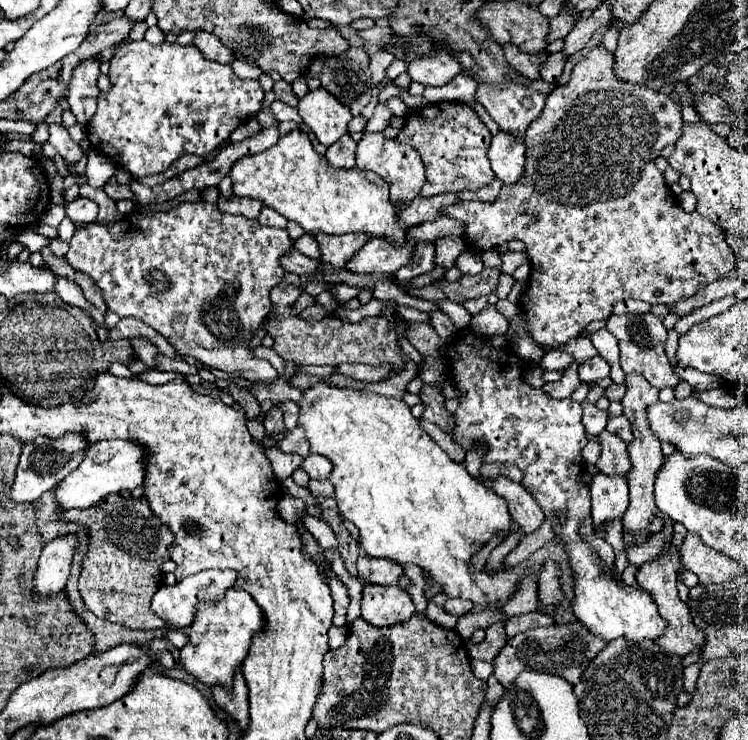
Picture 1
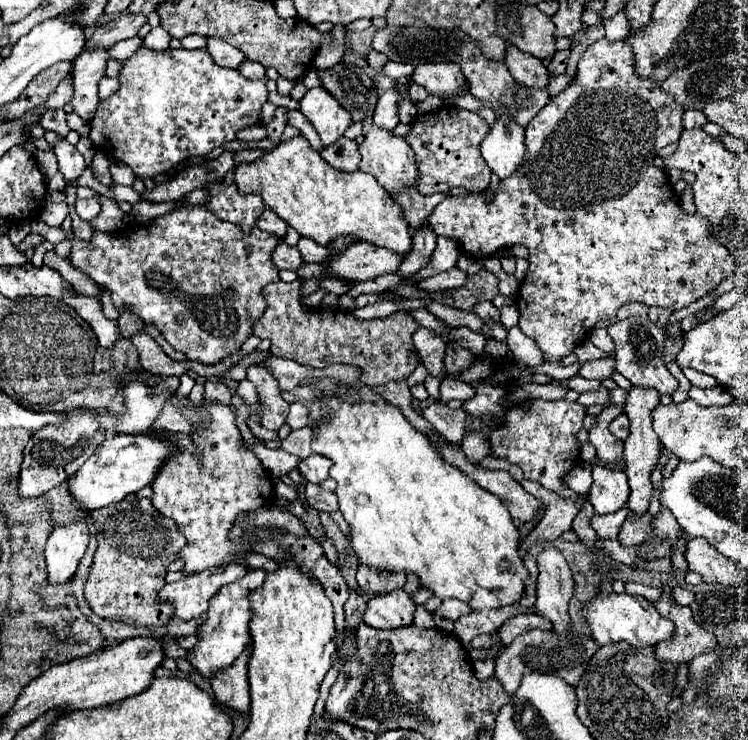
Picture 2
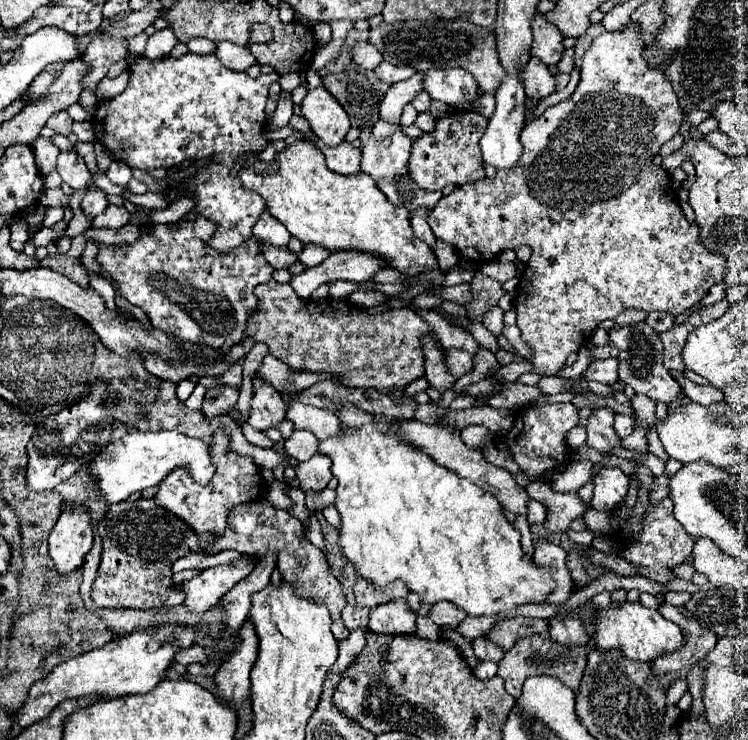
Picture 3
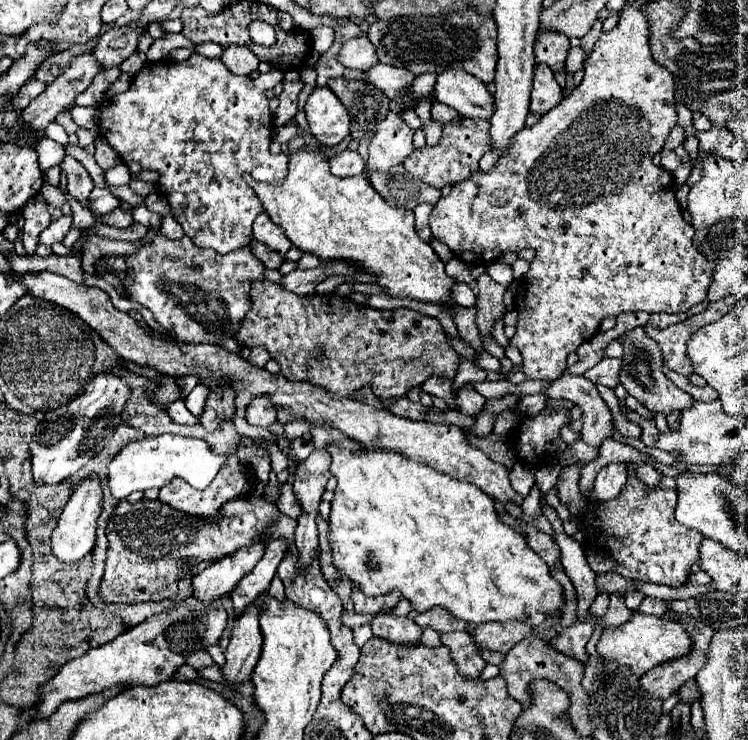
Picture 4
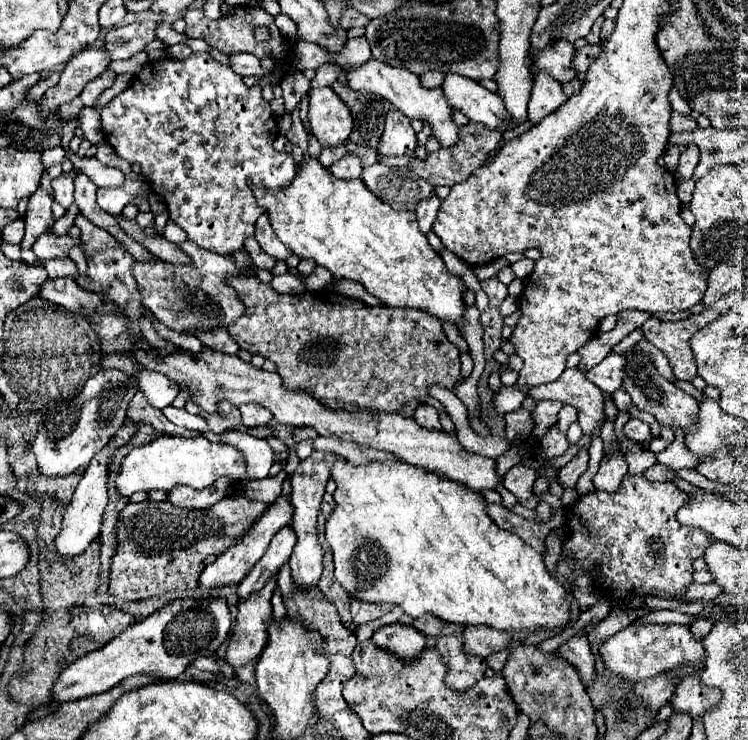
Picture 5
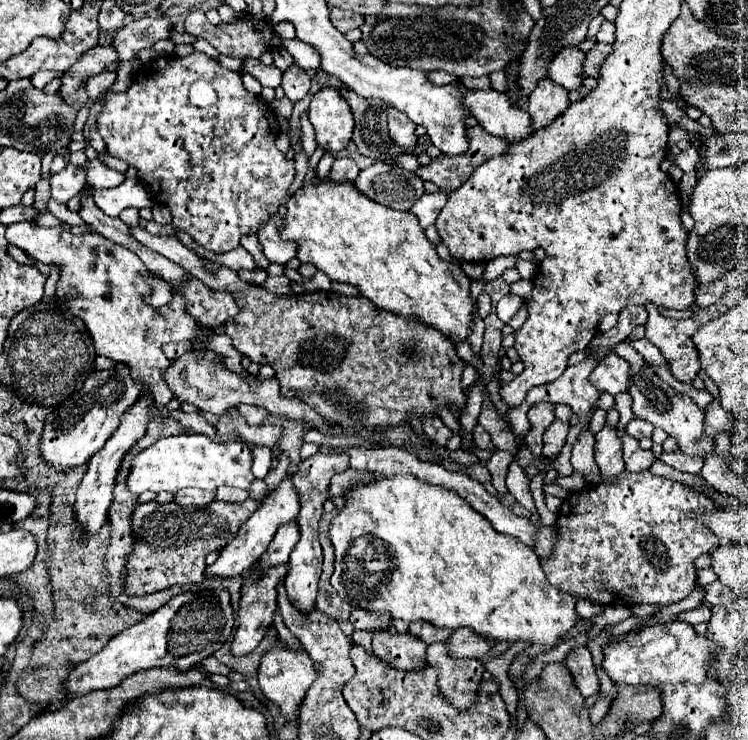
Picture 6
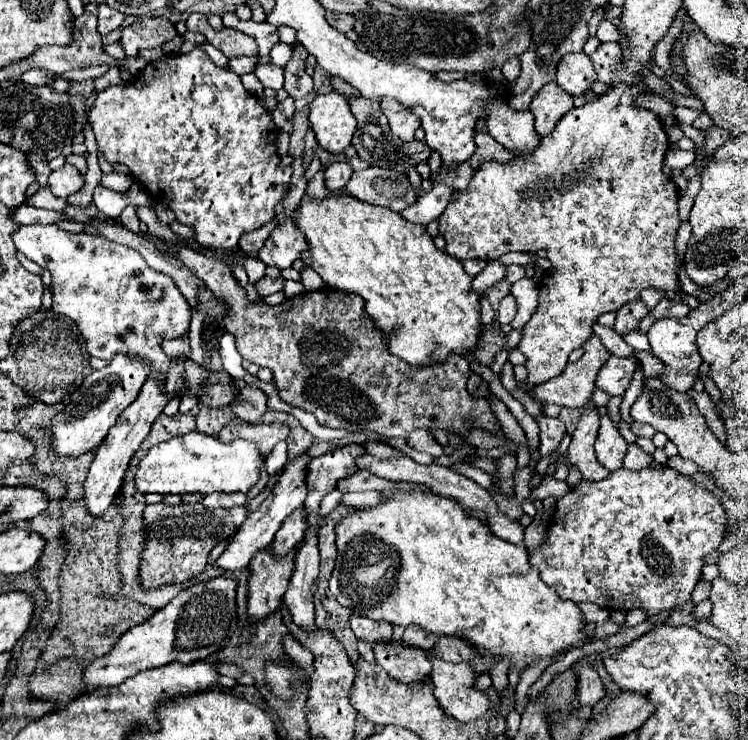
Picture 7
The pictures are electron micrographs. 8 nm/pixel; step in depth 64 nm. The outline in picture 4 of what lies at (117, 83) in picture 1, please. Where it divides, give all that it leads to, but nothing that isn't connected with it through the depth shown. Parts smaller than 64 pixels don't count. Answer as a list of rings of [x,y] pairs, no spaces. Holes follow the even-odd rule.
[[[196,52],[184,62],[174,62],[174,60],[148,62],[148,64],[144,64],[144,68],[138,74],[134,74],[130,90],[126,90],[126,92],[122,92],[118,96],[106,98],[100,104],[100,136],[104,140],[108,140],[108,144],[120,154],[120,158],[124,162],[138,162],[144,170],[152,170],[152,172],[160,174],[160,178],[156,182],[158,190],[168,198],[168,204],[172,208],[172,214],[174,214],[176,222],[180,222],[180,226],[192,238],[192,242],[196,242],[196,246],[212,248],[212,250],[216,250],[220,254],[228,254],[232,250],[238,250],[238,248],[244,248],[244,246],[250,244],[250,240],[252,240],[252,222],[256,220],[258,214],[264,212],[260,200],[256,198],[254,190],[248,188],[242,174],[248,172],[258,182],[278,182],[278,180],[286,178],[286,174],[288,174],[288,154],[276,154],[276,156],[270,154],[270,142],[274,138],[274,124],[272,124],[270,108],[268,108],[268,98],[264,96],[264,92],[268,88],[274,88],[278,82],[282,82],[282,78],[284,78],[284,72],[278,70],[278,68],[272,68],[270,72],[260,74],[254,80],[250,76],[236,76],[224,66],[222,60],[210,60],[210,58],[206,58],[202,54],[196,54]]]

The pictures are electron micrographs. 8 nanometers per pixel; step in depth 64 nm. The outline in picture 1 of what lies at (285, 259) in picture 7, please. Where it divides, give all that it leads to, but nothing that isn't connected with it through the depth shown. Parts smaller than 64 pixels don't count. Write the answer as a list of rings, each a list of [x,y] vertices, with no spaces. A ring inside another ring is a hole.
[[[268,206],[262,208],[262,212],[258,216],[258,222],[262,226],[272,226],[272,228],[286,228],[286,224],[288,224],[288,220],[284,216],[280,216],[276,210],[272,210]]]

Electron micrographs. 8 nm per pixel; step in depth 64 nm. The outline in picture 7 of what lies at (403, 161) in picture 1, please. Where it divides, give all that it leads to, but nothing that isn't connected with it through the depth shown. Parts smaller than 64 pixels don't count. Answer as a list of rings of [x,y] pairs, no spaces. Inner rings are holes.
[[[382,98],[380,108],[390,122],[392,134],[402,138],[404,142],[414,140],[414,132],[420,126],[420,118],[416,118],[416,114],[410,114],[410,110],[404,110],[404,106],[394,102],[394,98]]]

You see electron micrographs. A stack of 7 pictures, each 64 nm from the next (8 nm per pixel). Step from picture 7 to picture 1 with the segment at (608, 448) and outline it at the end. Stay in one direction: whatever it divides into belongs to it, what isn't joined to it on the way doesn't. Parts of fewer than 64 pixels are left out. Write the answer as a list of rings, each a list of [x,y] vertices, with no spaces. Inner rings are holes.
[[[598,472],[590,484],[590,496],[596,536],[604,536],[598,528],[608,520],[622,518],[628,508],[628,482],[626,478]]]

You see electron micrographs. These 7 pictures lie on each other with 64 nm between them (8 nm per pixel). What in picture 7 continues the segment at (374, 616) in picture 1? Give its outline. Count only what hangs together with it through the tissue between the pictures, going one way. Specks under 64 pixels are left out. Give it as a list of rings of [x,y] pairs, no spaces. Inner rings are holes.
[[[384,642],[374,644],[376,662],[386,670],[386,674],[404,684],[422,684],[428,682],[432,666],[426,658],[426,652],[420,648],[402,646],[392,642],[390,646]]]

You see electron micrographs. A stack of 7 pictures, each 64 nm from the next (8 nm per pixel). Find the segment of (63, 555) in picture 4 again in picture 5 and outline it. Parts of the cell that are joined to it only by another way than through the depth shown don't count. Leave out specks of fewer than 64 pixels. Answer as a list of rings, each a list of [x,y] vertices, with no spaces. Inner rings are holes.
[[[126,418],[124,426],[120,426],[120,430],[112,436],[110,444],[104,450],[100,450],[100,454],[96,454],[92,458],[92,462],[88,464],[88,468],[86,468],[86,472],[84,472],[82,480],[78,482],[78,488],[76,488],[76,492],[72,496],[72,502],[70,502],[66,514],[64,514],[62,532],[56,538],[56,548],[58,548],[58,552],[62,556],[78,556],[78,554],[82,554],[90,546],[90,542],[94,538],[98,538],[100,524],[102,524],[102,514],[104,514],[104,508],[108,504],[108,486],[106,486],[106,482],[108,482],[108,464],[110,464],[114,452],[120,446],[124,446],[128,440],[132,440],[136,436],[136,432],[138,432],[136,422]]]

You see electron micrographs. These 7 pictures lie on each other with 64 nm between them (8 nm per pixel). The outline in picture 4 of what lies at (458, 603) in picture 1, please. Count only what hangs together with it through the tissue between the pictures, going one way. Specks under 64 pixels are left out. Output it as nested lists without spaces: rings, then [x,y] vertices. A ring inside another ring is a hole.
[[[432,608],[432,610],[424,612],[424,614],[420,614],[414,622],[420,628],[432,628],[432,630],[436,630],[440,634],[444,634],[444,632],[456,632],[456,630],[464,632],[468,628],[468,624],[464,620],[448,616],[448,610],[444,610],[444,608]]]

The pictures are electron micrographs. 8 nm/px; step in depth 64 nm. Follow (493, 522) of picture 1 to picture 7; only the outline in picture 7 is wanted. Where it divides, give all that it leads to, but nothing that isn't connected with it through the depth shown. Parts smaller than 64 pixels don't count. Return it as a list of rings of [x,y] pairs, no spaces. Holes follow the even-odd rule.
[[[412,490],[412,492],[384,492],[384,496],[386,496],[386,502],[384,504],[380,504],[376,508],[360,508],[352,516],[344,518],[338,524],[338,528],[336,528],[338,558],[336,558],[334,572],[330,576],[330,594],[344,608],[350,608],[352,612],[362,614],[362,616],[366,616],[370,620],[386,620],[390,624],[402,624],[402,626],[416,624],[424,632],[430,632],[430,634],[458,636],[458,638],[466,640],[472,648],[476,648],[478,654],[486,654],[490,658],[500,658],[500,660],[510,660],[510,670],[514,670],[518,674],[526,672],[526,668],[530,664],[538,662],[540,658],[564,654],[566,648],[580,646],[580,644],[584,644],[590,638],[590,636],[582,634],[582,630],[586,628],[586,622],[584,622],[582,614],[580,614],[580,608],[574,602],[570,602],[570,600],[560,600],[560,596],[556,594],[556,590],[552,590],[550,586],[546,586],[540,580],[536,568],[530,566],[530,562],[528,562],[528,552],[526,552],[524,546],[516,546],[516,544],[510,544],[510,542],[494,536],[486,524],[482,524],[476,518],[470,518],[464,512],[464,508],[456,500],[452,500],[452,498],[444,498],[440,494],[422,492],[422,490]]]

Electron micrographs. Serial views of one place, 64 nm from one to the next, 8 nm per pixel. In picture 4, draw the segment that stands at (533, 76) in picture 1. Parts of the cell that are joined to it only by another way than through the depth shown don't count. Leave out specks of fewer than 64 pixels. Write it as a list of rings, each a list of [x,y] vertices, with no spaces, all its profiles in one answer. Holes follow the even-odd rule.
[[[536,64],[534,68],[534,88],[532,88],[532,100],[530,110],[538,116],[552,110],[556,104],[560,104],[564,98],[564,92],[560,84],[556,82],[552,70],[548,66]]]

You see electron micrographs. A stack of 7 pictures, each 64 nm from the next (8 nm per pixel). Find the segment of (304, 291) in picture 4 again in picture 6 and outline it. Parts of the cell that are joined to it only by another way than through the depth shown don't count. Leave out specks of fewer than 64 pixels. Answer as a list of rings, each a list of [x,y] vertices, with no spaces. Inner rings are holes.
[[[276,276],[276,278],[266,278],[262,284],[264,290],[272,294],[290,294],[290,280],[286,276]]]

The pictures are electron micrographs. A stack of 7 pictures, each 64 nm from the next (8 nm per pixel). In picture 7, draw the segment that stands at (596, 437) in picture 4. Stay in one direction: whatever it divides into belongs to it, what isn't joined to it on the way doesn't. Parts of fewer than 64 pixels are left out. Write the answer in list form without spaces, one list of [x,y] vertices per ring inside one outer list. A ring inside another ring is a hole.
[[[594,334],[588,338],[588,342],[584,342],[582,358],[574,364],[568,364],[560,376],[536,386],[532,398],[566,408],[584,408],[592,398],[596,374],[610,356],[610,350]]]

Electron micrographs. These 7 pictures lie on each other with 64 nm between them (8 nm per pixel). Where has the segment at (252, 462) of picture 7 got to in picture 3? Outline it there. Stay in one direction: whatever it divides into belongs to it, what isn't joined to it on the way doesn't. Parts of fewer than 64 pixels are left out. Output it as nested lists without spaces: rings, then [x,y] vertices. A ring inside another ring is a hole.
[[[132,428],[122,440],[116,440],[104,448],[92,462],[90,462],[90,472],[98,478],[98,490],[106,498],[108,504],[116,504],[126,500],[132,492],[146,490],[150,486],[158,486],[172,470],[184,468],[192,474],[192,480],[196,484],[208,484],[214,466],[210,460],[208,446],[198,440],[190,438],[186,434],[174,432],[174,430],[162,430],[162,432],[140,432]]]

